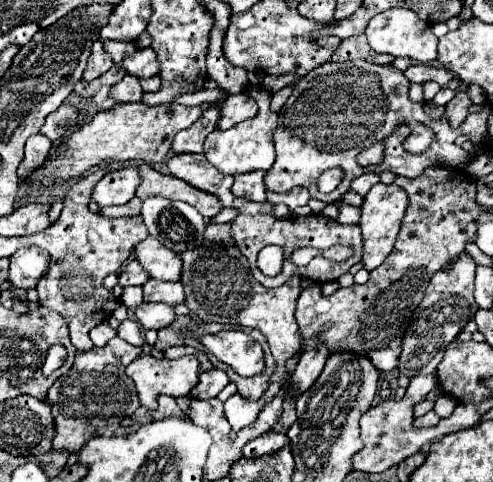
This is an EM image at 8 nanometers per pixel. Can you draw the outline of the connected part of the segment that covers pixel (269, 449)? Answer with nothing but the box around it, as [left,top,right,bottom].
[243,430,291,458]

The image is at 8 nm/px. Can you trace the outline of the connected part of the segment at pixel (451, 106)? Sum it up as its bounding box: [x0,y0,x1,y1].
[445,92,471,126]

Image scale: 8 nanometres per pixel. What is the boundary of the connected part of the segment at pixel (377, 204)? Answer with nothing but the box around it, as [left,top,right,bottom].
[361,184,409,270]

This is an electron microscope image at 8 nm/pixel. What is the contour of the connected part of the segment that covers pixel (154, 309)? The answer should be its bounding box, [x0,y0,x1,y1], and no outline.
[135,302,175,330]

